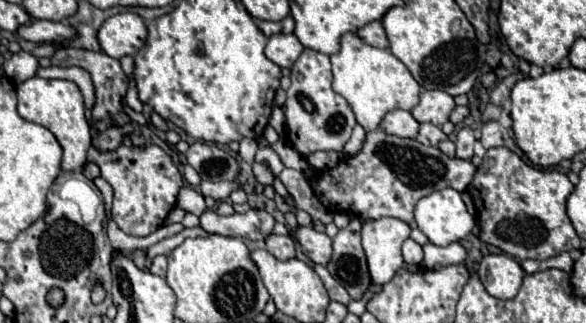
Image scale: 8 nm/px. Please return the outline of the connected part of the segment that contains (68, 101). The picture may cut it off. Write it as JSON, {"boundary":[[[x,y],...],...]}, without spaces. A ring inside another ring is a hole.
{"boundary":[[[30,77],[28,81],[18,85],[18,113],[22,119],[38,123],[56,135],[58,143],[64,149],[64,157],[62,157],[64,171],[78,171],[84,167],[86,151],[92,143],[92,137],[90,137],[90,125],[86,121],[84,99],[76,83],[64,79]]]}

